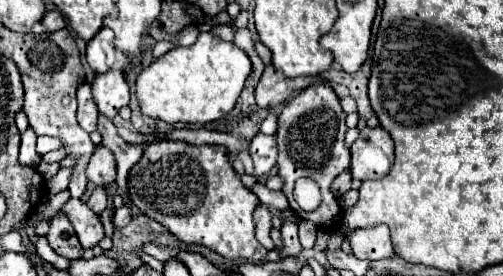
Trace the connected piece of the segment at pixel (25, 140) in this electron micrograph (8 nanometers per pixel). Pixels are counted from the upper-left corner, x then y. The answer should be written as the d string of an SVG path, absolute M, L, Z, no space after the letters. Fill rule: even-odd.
M28 128L22 134L22 144L20 144L20 164L22 166L30 166L30 168L38 168L38 154L36 154L36 136L34 130Z

